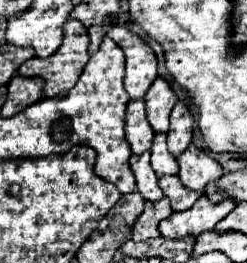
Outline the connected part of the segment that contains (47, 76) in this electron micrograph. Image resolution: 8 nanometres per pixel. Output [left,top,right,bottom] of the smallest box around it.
[18,19,90,97]

